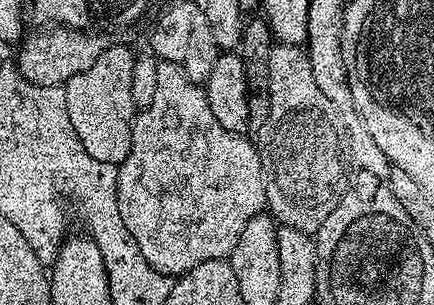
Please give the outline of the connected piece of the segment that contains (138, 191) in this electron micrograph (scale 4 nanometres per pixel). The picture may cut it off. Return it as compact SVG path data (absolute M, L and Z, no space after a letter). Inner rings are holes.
M159 61L157 92L153 95L153 103L149 103L149 107L136 112L135 125L131 128L131 150L117 166L119 171L117 203L121 207L121 219L125 219L139 250L157 272L182 275L206 261L222 261L230 258L233 247L237 247L237 239L241 239L241 231L245 231L247 224L264 212L263 204L266 201L268 204L269 201L269 181L265 176L265 161L264 158L263 161L259 158L254 143L246 141L247 139L246 136L230 133L217 121L217 115L213 115L213 107L209 105L207 90L200 82L191 81L189 75L185 75L185 71L181 67L168 61Z

